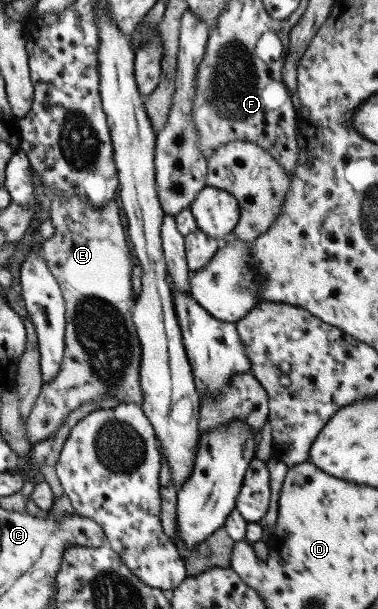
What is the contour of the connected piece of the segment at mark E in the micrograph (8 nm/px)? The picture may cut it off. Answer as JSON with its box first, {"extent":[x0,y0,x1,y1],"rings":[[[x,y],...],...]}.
{"extent":[25,193,142,443],"rings":[[[59,193],[58,198],[54,198],[49,206],[50,221],[52,227],[54,227],[54,234],[43,241],[40,244],[40,252],[42,252],[42,258],[46,262],[46,268],[50,270],[50,275],[56,280],[58,288],[63,300],[64,313],[66,319],[64,341],[63,341],[63,356],[56,371],[56,377],[48,383],[42,383],[40,387],[39,394],[35,397],[34,405],[30,412],[28,412],[28,418],[26,418],[25,423],[25,433],[29,442],[38,443],[39,441],[49,439],[50,437],[56,436],[60,427],[66,417],[70,415],[75,409],[78,409],[80,405],[90,403],[90,401],[102,401],[103,406],[112,406],[115,404],[120,404],[122,402],[136,403],[136,405],[141,405],[142,403],[142,392],[139,388],[139,367],[140,367],[140,344],[135,332],[134,322],[131,320],[131,308],[135,303],[135,296],[132,293],[132,287],[130,286],[130,272],[132,266],[134,265],[134,260],[132,261],[132,255],[128,250],[128,245],[126,245],[126,235],[124,235],[124,229],[120,225],[120,217],[118,217],[118,208],[113,200],[109,205],[102,207],[94,207],[86,204],[85,200],[76,198],[71,198],[70,201],[62,201],[61,194]]]}

